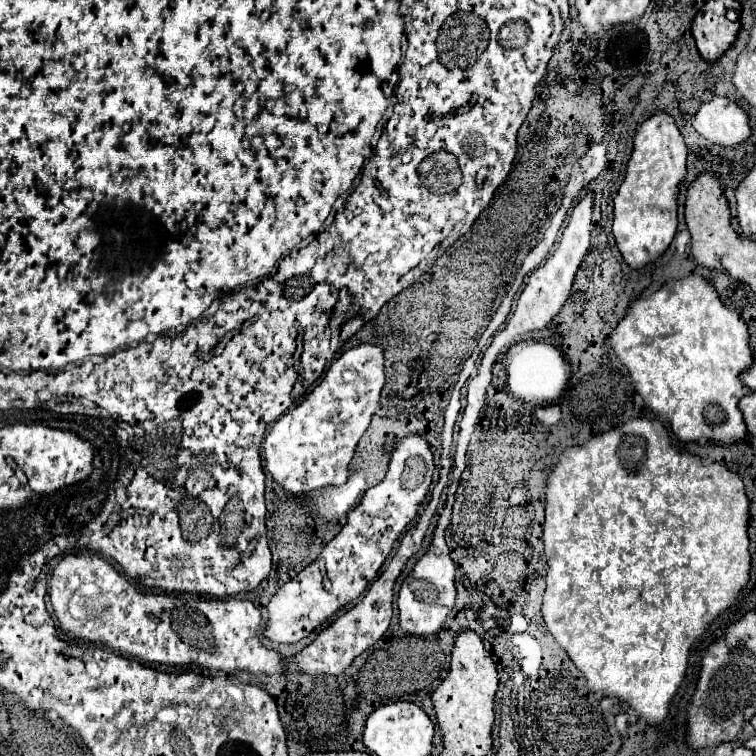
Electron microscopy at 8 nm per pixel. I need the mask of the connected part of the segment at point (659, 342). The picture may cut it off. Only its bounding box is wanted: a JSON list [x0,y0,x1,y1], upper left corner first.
[611,274,753,444]

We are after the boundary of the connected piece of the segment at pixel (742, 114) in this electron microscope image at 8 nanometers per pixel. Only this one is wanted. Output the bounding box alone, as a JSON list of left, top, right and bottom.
[693,96,751,146]

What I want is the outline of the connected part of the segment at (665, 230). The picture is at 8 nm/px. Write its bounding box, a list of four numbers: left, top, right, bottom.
[613,110,687,268]

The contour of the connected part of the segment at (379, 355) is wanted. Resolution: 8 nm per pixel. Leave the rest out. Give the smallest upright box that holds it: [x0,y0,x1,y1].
[263,344,385,494]

